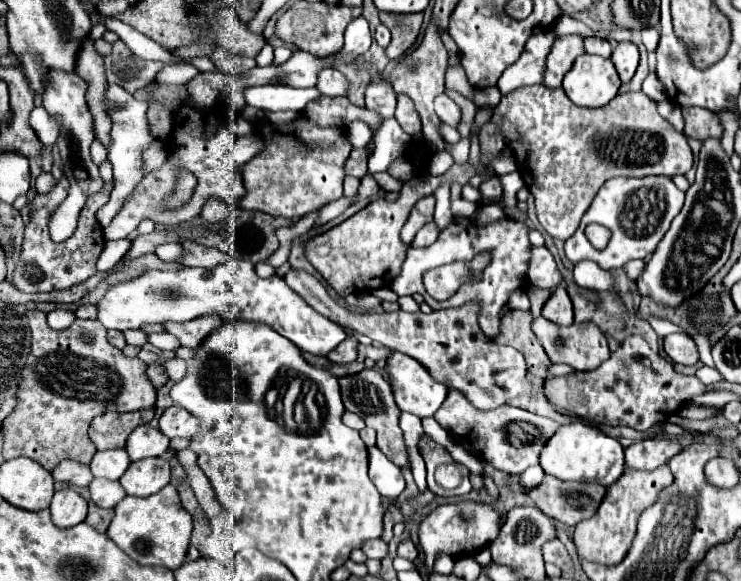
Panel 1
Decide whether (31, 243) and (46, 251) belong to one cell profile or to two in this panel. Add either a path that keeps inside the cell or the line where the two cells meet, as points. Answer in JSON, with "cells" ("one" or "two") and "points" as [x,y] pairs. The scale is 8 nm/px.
{"cells":"one","points":[[29,251]]}

